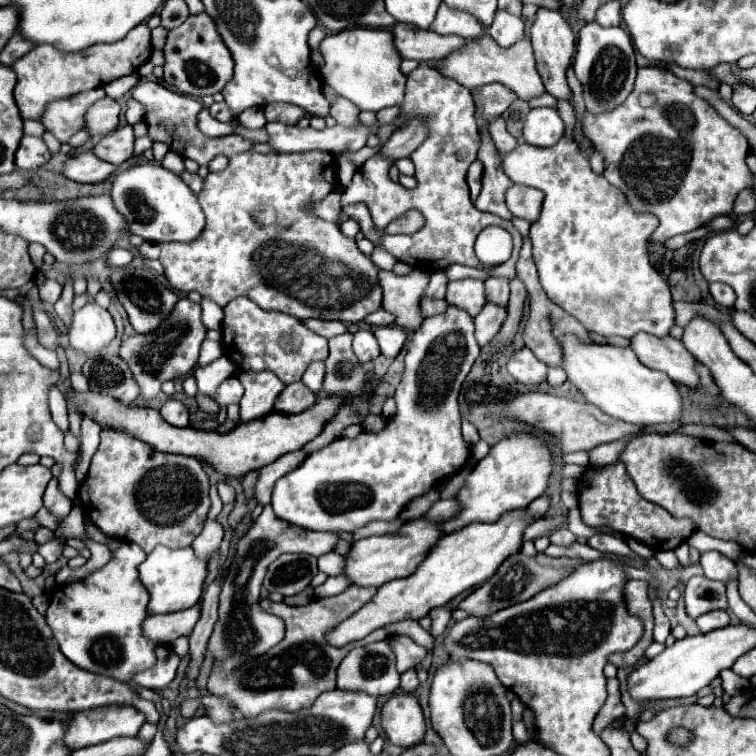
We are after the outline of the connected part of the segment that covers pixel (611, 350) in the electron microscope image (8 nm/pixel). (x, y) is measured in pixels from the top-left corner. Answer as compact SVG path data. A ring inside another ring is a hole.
M575 336L563 340L565 372L573 386L577 386L585 400L601 408L605 414L637 426L655 426L681 422L683 396L677 384L667 374L643 366L631 348L583 344Z

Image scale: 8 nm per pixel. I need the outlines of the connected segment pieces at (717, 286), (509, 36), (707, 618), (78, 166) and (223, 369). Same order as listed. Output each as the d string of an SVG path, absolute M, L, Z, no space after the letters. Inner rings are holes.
M721 282L709 284L709 292L715 298L715 302L721 304L721 306L725 306L725 308L731 308L735 304L735 292L727 284L721 284Z
M497 10L495 18L493 18L493 24L489 26L487 34L503 48L515 44L517 40L523 38L523 20L519 16L513 16L505 10Z
M719 610L719 612L709 612L709 614L703 614L697 618L697 626L703 634L707 632L713 632L713 630L719 630L719 628L725 628L729 624L729 616L727 612Z
M83 152L83 154L77 154L65 162L63 174L75 182L97 184L97 182L107 180L115 172L115 168L117 166L103 162L93 152Z
M221 356L217 358L215 362L207 364L207 366L197 366L193 370L193 376L197 380L197 388L199 388L199 394L205 394L205 396L215 396L219 384L227 378L227 376L233 376L237 372L237 366L227 358L227 356Z

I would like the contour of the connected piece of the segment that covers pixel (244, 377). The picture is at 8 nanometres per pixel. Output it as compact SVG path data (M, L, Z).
M241 370L237 374L241 380L245 394L239 402L241 406L241 422L263 418L265 414L273 412L273 402L285 388L271 370L261 370L261 372L251 372L251 370Z

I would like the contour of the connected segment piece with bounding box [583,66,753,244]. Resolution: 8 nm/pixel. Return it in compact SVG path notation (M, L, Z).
M639 68L627 102L607 114L583 114L583 132L605 158L603 176L623 192L629 206L635 212L645 212L659 218L659 226L649 238L657 244L665 244L677 234L693 232L717 216L731 214L739 192L751 186L753 172L745 164L751 150L747 138L739 128L721 118L707 100L695 96L691 84L663 68Z

